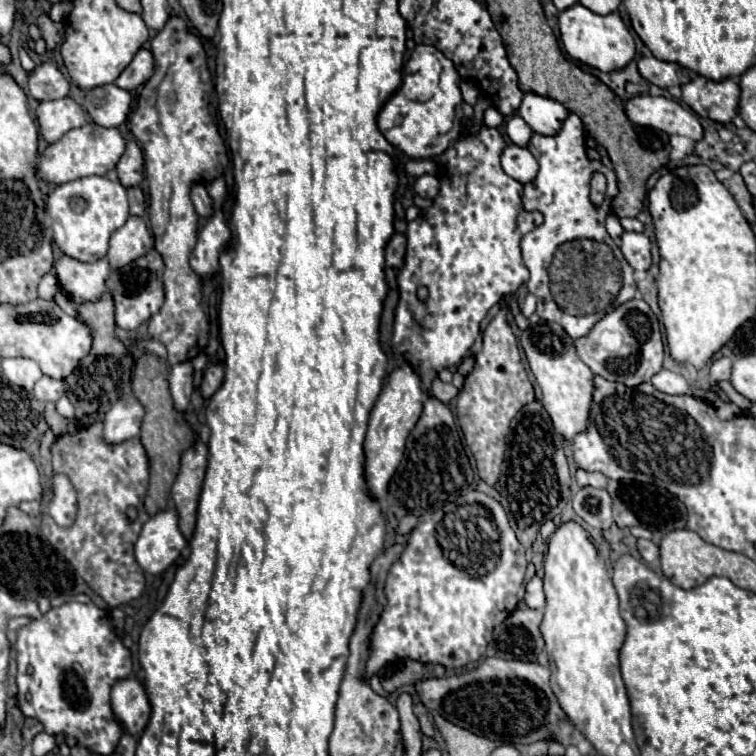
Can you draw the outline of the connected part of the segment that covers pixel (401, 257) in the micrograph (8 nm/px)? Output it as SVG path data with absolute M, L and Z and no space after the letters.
M395 234L391 238L391 242L387 244L387 250L385 250L385 258L387 258L387 266L389 268L403 268L403 262L405 262L405 246L407 246L407 240L403 234Z

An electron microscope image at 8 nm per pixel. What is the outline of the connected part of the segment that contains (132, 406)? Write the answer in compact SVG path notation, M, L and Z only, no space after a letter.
M127 394L121 400L117 400L103 418L105 442L119 444L137 436L143 416L145 416L143 404L133 394Z

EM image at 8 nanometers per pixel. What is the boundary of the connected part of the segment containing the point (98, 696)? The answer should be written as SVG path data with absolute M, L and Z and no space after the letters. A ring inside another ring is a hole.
M67 602L55 606L19 630L15 650L21 712L45 724L47 734L69 734L77 738L79 746L97 754L111 754L123 728L113 714L109 692L119 678L131 672L131 654L113 632L109 614L95 604ZM25 692L31 692L31 702L25 700Z

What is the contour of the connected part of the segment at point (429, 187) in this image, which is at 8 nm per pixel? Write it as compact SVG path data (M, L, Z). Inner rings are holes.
M429 174L417 178L417 182L415 182L415 192L423 198L435 198L439 194L439 188L441 188L439 178L429 176Z

